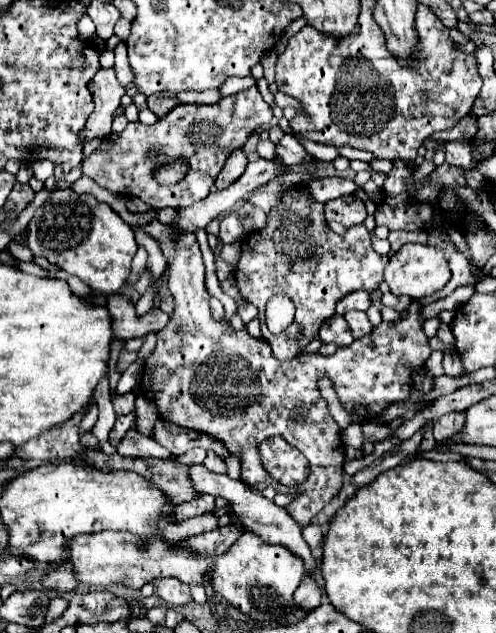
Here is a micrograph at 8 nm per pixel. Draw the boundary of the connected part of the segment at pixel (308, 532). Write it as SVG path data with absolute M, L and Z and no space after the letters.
M311 523L311 525L307 525L303 529L303 537L305 537L305 541L307 541L307 545L311 549L317 549L321 545L321 541L323 541L323 533L321 533L319 525L315 525L315 523Z

